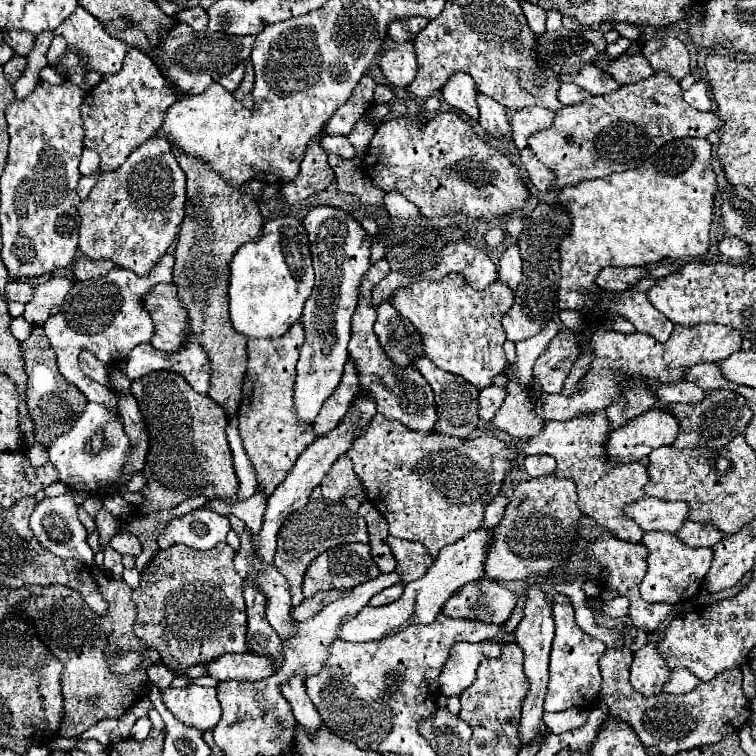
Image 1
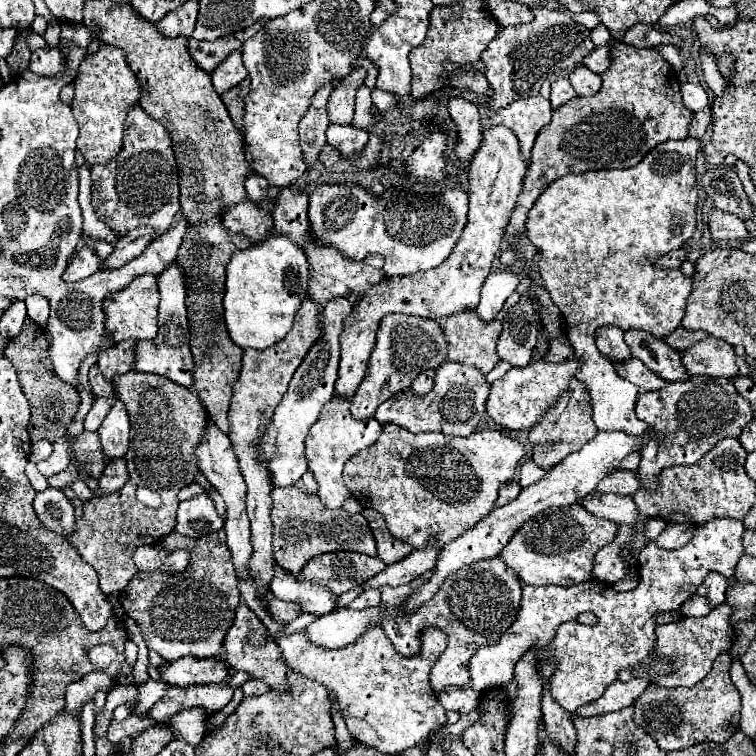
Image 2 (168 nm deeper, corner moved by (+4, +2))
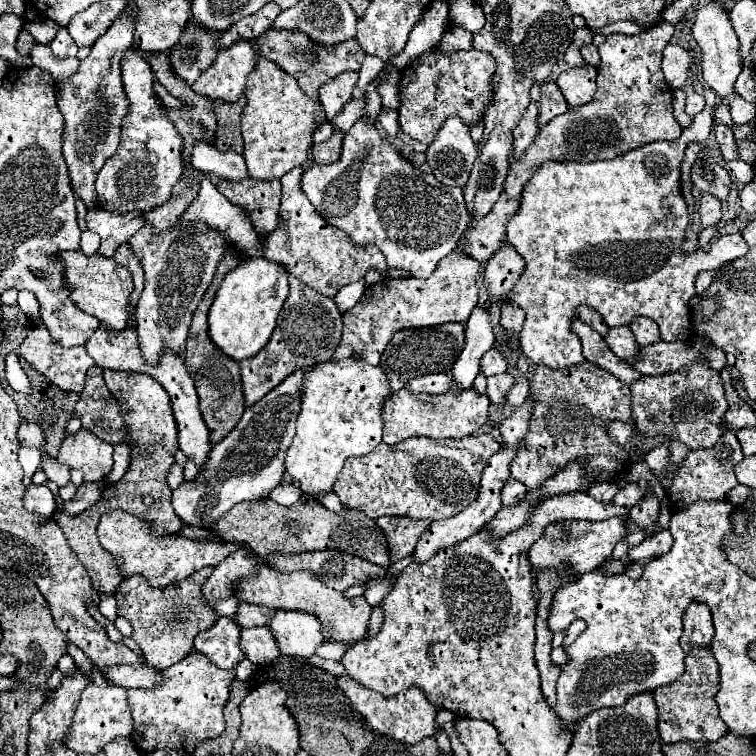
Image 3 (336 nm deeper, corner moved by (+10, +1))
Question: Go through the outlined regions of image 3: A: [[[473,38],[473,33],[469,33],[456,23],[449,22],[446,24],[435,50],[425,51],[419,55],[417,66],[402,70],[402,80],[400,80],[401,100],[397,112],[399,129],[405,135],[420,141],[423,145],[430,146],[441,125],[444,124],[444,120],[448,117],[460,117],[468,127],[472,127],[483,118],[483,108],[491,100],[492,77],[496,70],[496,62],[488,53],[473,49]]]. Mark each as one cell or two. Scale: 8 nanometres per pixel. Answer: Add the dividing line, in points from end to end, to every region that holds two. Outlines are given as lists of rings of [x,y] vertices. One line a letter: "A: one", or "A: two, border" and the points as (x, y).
A: two, border (472, 49), (469, 48), (446, 54), (434, 51)

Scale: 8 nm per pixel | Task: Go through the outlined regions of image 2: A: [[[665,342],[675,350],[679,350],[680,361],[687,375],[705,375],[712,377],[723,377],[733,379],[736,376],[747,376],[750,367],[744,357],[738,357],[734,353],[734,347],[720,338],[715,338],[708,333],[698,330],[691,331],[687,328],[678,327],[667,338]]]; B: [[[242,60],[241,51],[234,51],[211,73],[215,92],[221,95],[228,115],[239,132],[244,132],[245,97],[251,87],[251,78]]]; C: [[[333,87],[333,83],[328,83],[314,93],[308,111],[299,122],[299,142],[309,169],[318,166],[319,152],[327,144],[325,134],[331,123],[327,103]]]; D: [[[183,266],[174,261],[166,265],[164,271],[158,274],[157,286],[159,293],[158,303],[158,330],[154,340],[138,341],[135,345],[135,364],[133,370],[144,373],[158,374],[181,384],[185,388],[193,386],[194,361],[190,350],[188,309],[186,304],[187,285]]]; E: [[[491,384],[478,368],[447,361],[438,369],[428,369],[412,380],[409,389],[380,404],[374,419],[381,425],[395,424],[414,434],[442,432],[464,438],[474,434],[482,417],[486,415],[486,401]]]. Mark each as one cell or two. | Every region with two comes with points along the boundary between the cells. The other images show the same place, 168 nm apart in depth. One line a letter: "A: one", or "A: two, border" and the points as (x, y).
A: two, border (708, 334), (704, 339), (679, 351)
B: two, border (248, 77), (244, 77), (221, 95)
C: one
D: one
E: two, border (434, 370), (433, 385), (429, 391), (418, 395), (410, 388)

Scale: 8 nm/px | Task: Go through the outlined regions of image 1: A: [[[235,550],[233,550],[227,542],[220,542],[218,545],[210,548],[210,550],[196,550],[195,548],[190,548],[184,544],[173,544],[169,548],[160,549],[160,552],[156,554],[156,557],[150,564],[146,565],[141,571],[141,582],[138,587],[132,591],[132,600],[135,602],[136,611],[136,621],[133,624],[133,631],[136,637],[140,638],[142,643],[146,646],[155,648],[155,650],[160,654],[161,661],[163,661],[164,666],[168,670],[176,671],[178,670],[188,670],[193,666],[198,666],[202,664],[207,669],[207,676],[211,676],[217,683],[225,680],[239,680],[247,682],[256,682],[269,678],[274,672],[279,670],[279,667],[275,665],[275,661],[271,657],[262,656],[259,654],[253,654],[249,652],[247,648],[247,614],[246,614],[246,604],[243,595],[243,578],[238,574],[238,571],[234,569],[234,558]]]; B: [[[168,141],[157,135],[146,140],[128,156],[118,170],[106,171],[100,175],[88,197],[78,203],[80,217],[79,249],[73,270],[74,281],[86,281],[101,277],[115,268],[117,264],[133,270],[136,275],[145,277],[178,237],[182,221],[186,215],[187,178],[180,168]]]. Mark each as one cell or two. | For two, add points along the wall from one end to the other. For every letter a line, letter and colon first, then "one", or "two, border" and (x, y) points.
A: two, border (248, 651), (227, 652), (204, 665)
B: two, border (81, 255), (94, 259), (111, 259), (117, 263)

